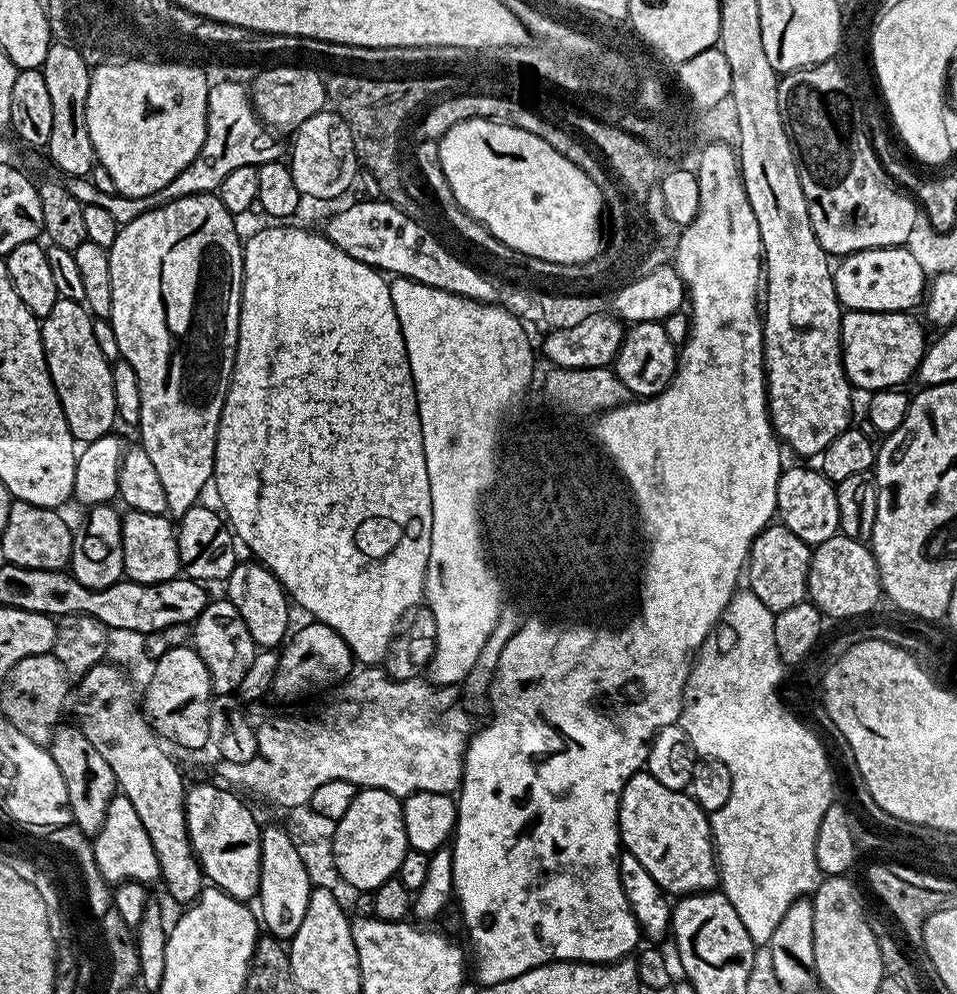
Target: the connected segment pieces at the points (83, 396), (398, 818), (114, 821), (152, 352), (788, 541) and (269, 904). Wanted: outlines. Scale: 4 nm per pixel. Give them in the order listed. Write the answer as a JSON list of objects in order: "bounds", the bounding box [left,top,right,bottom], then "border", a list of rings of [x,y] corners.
[{"bounds":[40,299,118,442],"border":[[[58,299],[54,302],[54,310],[43,317],[40,326],[48,373],[56,387],[72,439],[77,442],[109,435],[113,431],[112,423],[118,420],[112,364],[102,350],[98,350],[92,322],[93,317],[84,304]]]},{"bounds":[330,788,410,894],"border":[[[362,788],[357,791],[349,809],[336,821],[336,833],[333,836],[330,854],[336,872],[352,888],[371,894],[382,882],[393,879],[402,866],[402,858],[410,851],[404,825],[404,805],[401,797],[377,788]]]},{"bounds":[93,794,160,886],"border":[[[117,794],[112,797],[110,806],[106,810],[106,822],[102,822],[102,830],[94,837],[93,843],[94,858],[97,860],[98,870],[101,872],[103,879],[111,883],[112,886],[123,884],[124,881],[132,881],[134,883],[143,884],[145,886],[151,885],[151,880],[154,882],[160,880],[160,867],[158,866],[158,854],[154,854],[154,842],[150,842],[150,834],[146,834],[146,826],[142,826],[141,820],[138,818],[137,812],[134,811],[134,805],[130,803],[130,798],[126,798],[122,794]]]},{"bounds":[108,192,244,518],"border":[[[203,192],[193,196],[183,196],[174,202],[166,202],[146,214],[138,214],[134,222],[120,225],[118,234],[108,249],[110,258],[110,290],[112,291],[112,315],[114,335],[118,337],[120,359],[134,366],[134,374],[138,378],[138,391],[142,393],[142,414],[138,431],[140,431],[139,447],[146,450],[162,487],[166,489],[166,506],[173,517],[179,518],[186,510],[201,503],[204,487],[209,487],[214,470],[214,450],[218,422],[222,418],[222,406],[226,402],[228,387],[232,381],[232,371],[236,361],[236,343],[238,342],[238,322],[240,321],[240,299],[244,289],[244,245],[242,236],[236,233],[233,213],[222,206],[219,195]]]},{"bounds":[746,522,812,614],"border":[[[773,522],[763,528],[752,542],[746,561],[747,587],[773,614],[790,610],[790,606],[805,603],[808,596],[808,571],[812,561],[812,548],[798,534],[794,534],[783,524]]]},{"bounds":[258,827,314,942],"border":[[[265,827],[260,833],[258,916],[267,935],[275,936],[281,942],[291,941],[292,936],[298,934],[298,926],[302,926],[302,918],[306,918],[306,906],[314,887],[314,881],[308,877],[308,868],[304,865],[304,856],[300,853],[301,845],[285,828]]]}]

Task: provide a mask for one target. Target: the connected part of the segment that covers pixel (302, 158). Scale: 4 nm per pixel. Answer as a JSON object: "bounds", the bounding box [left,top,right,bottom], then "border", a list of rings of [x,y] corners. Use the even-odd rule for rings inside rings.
{"bounds":[288,108,358,200],"border":[[[325,108],[299,124],[293,133],[292,152],[288,165],[301,197],[332,200],[353,185],[358,168],[356,139],[349,124],[333,109]],[[356,172],[356,173],[355,173]],[[353,178],[353,180],[352,180]]]}

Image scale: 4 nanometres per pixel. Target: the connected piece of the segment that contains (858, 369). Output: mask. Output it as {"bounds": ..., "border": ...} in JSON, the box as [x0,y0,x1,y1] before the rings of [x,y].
{"bounds":[840,311,926,394],"border":[[[845,311],[840,318],[840,351],[844,353],[844,369],[848,383],[864,394],[881,392],[883,388],[900,388],[915,377],[920,367],[926,340],[925,325],[908,312]]]}

